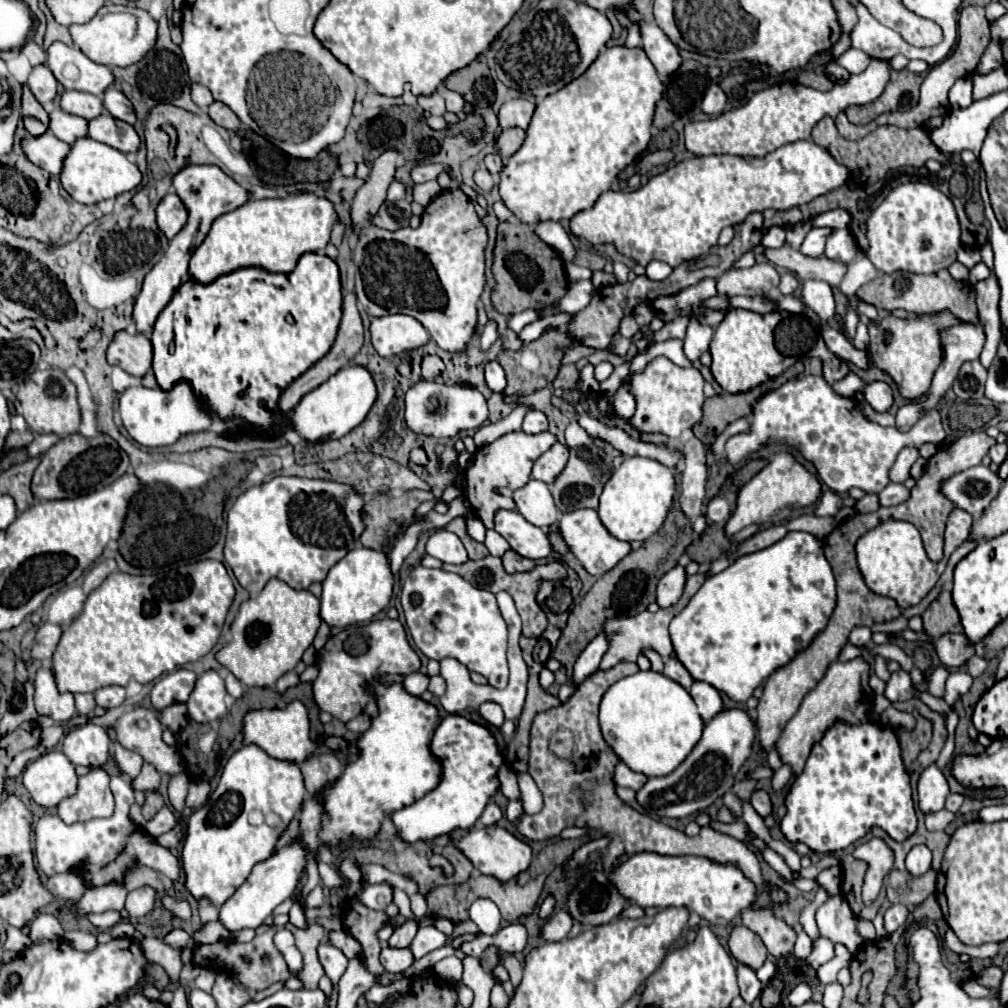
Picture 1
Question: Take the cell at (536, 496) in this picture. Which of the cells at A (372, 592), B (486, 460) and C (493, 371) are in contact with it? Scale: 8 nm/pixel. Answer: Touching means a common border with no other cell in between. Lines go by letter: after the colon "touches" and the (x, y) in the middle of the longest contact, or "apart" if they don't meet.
A: apart
B: touches (520, 487)
C: apart

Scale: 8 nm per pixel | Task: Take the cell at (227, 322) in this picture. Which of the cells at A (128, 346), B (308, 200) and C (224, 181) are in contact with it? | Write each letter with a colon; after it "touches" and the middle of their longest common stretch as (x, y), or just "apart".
A: touches (152, 351)
B: touches (258, 266)
C: touches (167, 303)

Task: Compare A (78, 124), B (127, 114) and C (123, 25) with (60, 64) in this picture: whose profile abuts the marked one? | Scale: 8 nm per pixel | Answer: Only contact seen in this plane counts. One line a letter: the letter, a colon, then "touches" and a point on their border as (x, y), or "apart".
A: apart
B: touches (105, 89)
C: touches (89, 57)

